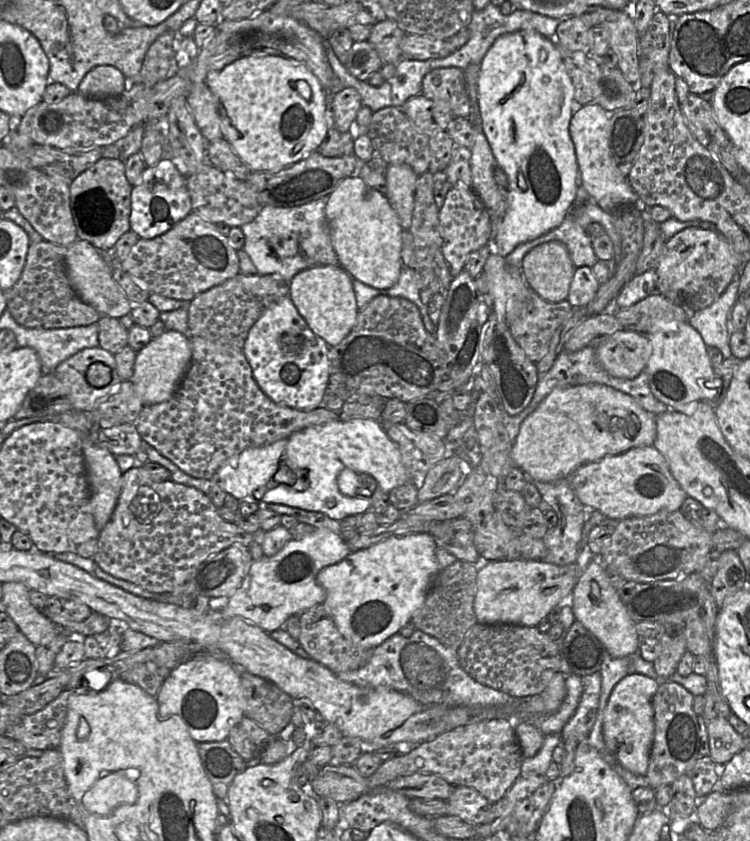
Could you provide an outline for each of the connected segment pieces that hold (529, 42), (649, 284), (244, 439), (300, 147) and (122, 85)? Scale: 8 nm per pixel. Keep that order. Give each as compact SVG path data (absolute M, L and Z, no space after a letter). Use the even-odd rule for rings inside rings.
M535 30L501 35L480 67L482 129L508 181L507 208L492 252L505 258L519 244L558 227L574 205L580 186L579 168L569 124L581 104L574 98L574 86L559 48Z
M655 269L633 276L602 313L614 315L617 309L627 308L656 292L657 273Z
M190 336L190 343L191 362L177 391L167 401L144 405L134 423L142 440L152 445L188 475L212 480L228 458L246 448L269 445L304 428L340 419L340 412L325 407L303 411L272 401L255 382L242 350L198 336Z
M276 55L243 57L218 71L210 71L205 83L217 103L223 138L251 172L277 172L317 150L327 134L326 91L302 62Z
M101 65L90 70L81 81L78 92L87 97L116 97L126 90L126 77L113 66Z

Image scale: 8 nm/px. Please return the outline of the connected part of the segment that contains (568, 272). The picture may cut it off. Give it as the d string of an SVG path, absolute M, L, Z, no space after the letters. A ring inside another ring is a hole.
M555 240L528 251L520 266L528 287L552 303L567 299L575 269L565 244Z

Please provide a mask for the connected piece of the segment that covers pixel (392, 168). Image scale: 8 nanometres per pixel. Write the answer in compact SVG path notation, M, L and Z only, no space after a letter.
M389 164L385 170L386 197L403 229L409 229L414 209L415 184L418 176L408 164Z

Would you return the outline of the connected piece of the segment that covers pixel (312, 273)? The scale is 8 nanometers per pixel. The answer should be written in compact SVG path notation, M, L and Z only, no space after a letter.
M340 265L306 268L289 281L289 296L310 329L329 347L339 344L353 328L358 313L352 278Z

